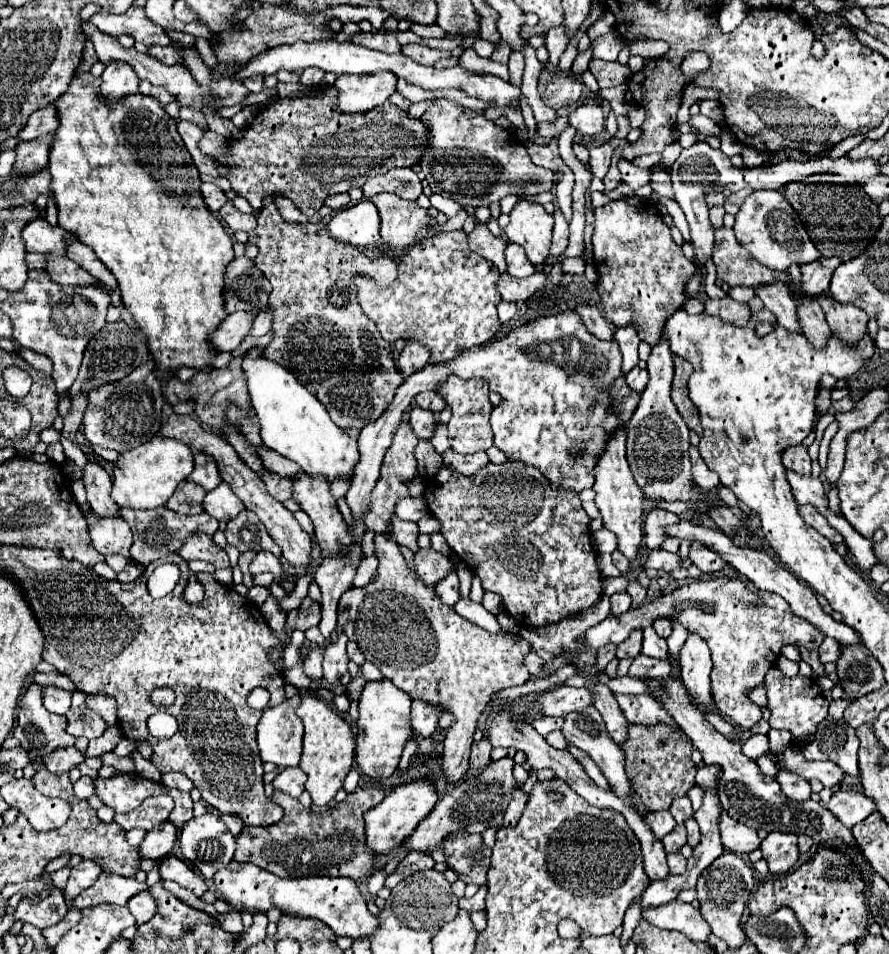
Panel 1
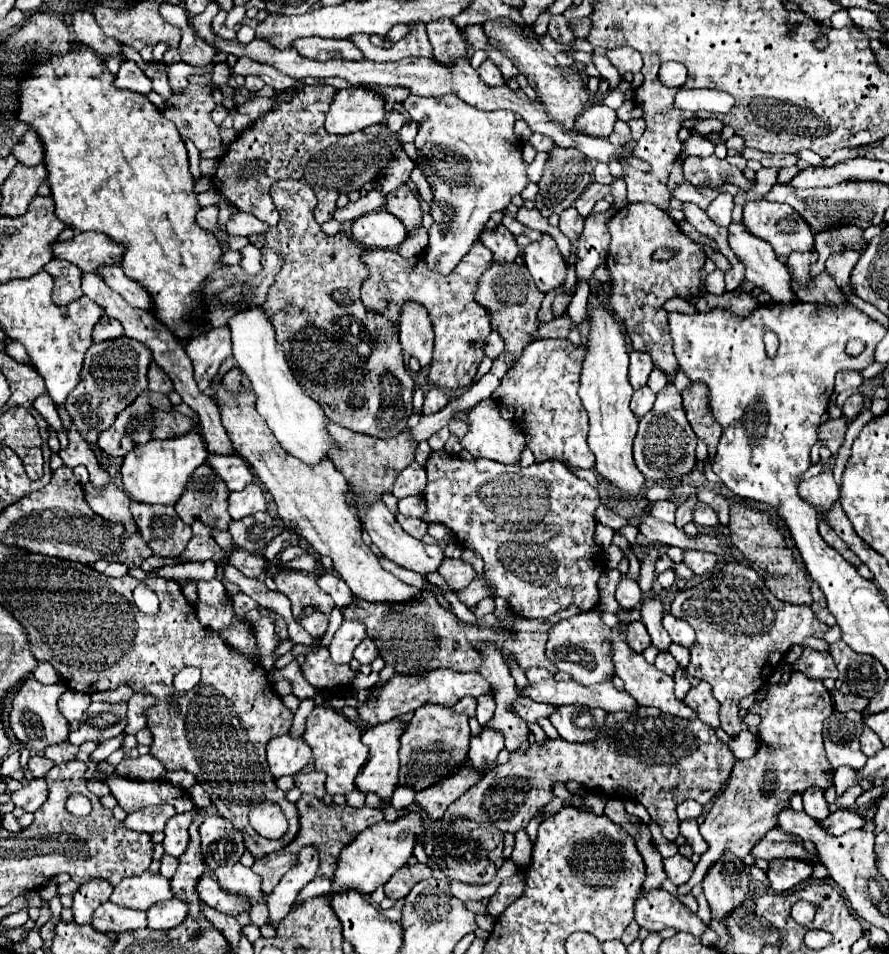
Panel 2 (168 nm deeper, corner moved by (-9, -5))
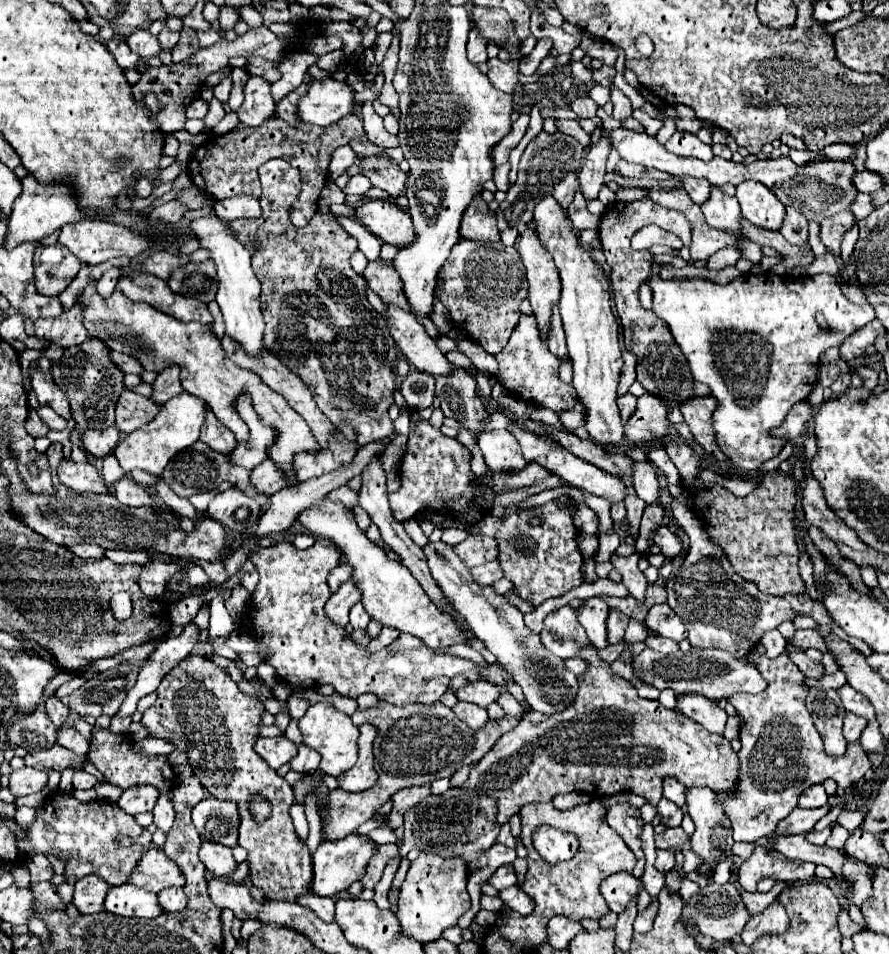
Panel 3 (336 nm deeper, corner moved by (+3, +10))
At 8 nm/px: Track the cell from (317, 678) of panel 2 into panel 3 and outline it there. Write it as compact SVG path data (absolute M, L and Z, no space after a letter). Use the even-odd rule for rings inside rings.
M317 539L313 547L299 551L293 543L275 543L271 547L263 547L255 553L251 553L251 561L257 565L257 571L261 571L261 579L257 585L257 591L251 599L249 609L249 631L257 637L259 653L261 657L269 657L269 663L275 667L281 681L289 685L305 685L305 687L317 687L323 683L329 683L335 687L337 693L343 697L357 699L363 693L375 693L379 699L393 703L393 705L407 705L407 703L435 703L441 699L441 695L449 689L449 681L457 673L465 671L477 671L485 677L485 681L493 685L513 685L513 675L501 665L501 663L485 663L483 667L461 657L453 655L437 655L429 649L411 649L411 651L387 651L381 649L377 653L367 653L365 649L357 647L351 637L345 635L345 629L337 629L327 617L325 617L325 601L331 597L331 591L327 587L327 573L341 563L341 555L337 553L337 547L333 547L331 541Z

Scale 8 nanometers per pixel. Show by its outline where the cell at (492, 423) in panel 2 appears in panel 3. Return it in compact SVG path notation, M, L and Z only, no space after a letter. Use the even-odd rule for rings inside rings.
M491 429L477 435L477 445L491 471L519 471L525 467L517 439L507 429Z

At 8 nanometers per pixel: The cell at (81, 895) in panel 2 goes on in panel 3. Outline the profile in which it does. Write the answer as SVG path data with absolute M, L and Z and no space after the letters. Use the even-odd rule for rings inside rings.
M97 875L83 877L75 883L73 905L83 915L99 913L103 909L103 899L105 899L107 889L109 889L109 885L105 881L101 881L101 877L97 877Z

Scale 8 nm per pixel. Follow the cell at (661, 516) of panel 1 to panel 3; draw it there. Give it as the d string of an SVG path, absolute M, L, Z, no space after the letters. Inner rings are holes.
M637 463L633 471L633 487L639 499L645 503L655 503L659 499L659 481L653 465Z

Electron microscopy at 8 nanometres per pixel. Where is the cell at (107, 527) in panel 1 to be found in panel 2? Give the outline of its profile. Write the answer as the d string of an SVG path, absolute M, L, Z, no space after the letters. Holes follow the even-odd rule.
M85 484L83 486L85 492L85 500L87 504L93 508L95 514L99 514L101 518L109 520L109 522L121 522L125 526L125 532L135 532L135 520L129 512L129 496L115 484L107 484L105 488L93 488L93 484Z

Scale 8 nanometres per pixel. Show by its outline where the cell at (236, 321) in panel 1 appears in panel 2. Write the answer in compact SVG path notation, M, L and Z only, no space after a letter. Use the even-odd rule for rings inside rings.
M229 326L211 328L211 332L201 334L185 342L185 352L195 366L195 382L201 388L209 388L209 380L217 374L221 362L231 356L231 332Z

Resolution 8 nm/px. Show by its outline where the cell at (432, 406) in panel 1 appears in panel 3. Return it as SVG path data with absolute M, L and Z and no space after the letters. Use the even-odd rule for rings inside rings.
M413 371L413 373L409 373L403 379L399 389L401 389L409 409L419 411L419 409L425 409L425 407L429 407L433 403L433 397L435 397L435 379L429 373Z

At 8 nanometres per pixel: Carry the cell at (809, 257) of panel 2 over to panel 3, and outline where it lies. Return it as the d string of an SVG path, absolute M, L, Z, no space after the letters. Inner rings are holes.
M787 209L783 227L779 231L791 245L807 243L807 219L803 213L797 213L797 209Z

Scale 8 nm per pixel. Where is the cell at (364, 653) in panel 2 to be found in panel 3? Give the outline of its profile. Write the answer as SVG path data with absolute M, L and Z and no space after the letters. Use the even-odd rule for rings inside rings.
M361 603L353 605L353 609L351 609L351 625L353 625L353 629L367 629L369 621L371 621L371 617L369 617L369 613L365 613L365 607Z

